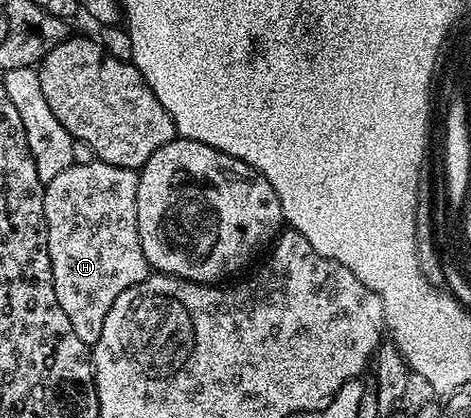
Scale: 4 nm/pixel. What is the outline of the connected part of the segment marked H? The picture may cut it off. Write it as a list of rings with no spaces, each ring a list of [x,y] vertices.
[[[100,161],[73,163],[50,183],[44,184],[45,189],[45,224],[47,225],[47,253],[51,257],[51,277],[55,281],[55,297],[59,297],[59,305],[67,318],[71,320],[71,329],[79,341],[87,345],[95,344],[103,334],[103,321],[107,321],[107,313],[111,313],[111,305],[115,305],[115,297],[135,285],[139,285],[148,275],[151,268],[147,257],[143,257],[143,245],[139,243],[139,225],[137,224],[137,176],[138,172],[131,167],[116,167]]]

